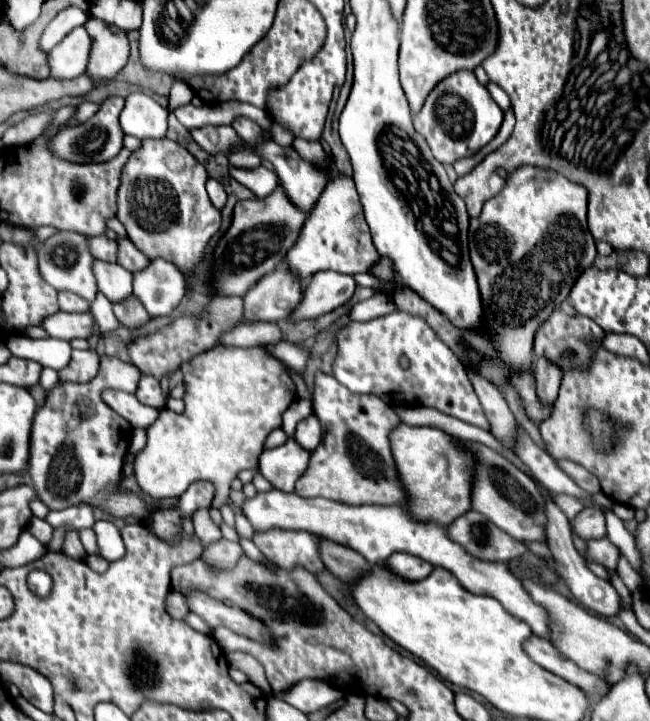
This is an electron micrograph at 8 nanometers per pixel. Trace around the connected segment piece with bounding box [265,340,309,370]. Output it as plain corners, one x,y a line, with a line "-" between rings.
281,340
277,344
265,344
265,348
269,350
271,356
283,360
293,370
303,370
305,364
307,364
307,358
309,358
307,350
303,350
303,348
295,346
295,344
289,344
287,340

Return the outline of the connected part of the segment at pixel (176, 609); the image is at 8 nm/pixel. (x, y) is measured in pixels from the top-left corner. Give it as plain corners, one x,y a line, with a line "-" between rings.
177,590
169,593
165,603
166,611
174,619
183,619
190,611
184,595

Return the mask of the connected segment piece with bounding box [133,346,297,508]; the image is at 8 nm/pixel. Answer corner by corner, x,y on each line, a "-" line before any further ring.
215,346
205,354
199,354
181,366
183,382
185,382
185,412
175,414
167,408
161,410
159,420
147,428
147,442
141,452
135,456
133,476
139,488
159,500
181,496
189,484
197,480
209,480
217,488
217,496
213,500
213,508
225,504
229,496
231,480
241,472
257,466
257,458
263,452
263,442
271,430
281,428
281,416
297,400
295,382
287,370
287,366
275,358
271,358
261,346
253,348
231,348
231,346

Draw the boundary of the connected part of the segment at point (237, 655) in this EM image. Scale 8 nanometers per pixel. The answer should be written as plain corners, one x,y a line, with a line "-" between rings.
231,652
229,654
229,664
241,672
247,674
248,680
251,680
255,686
259,686
265,694
271,694
271,686
265,675
263,666
249,654
245,652

